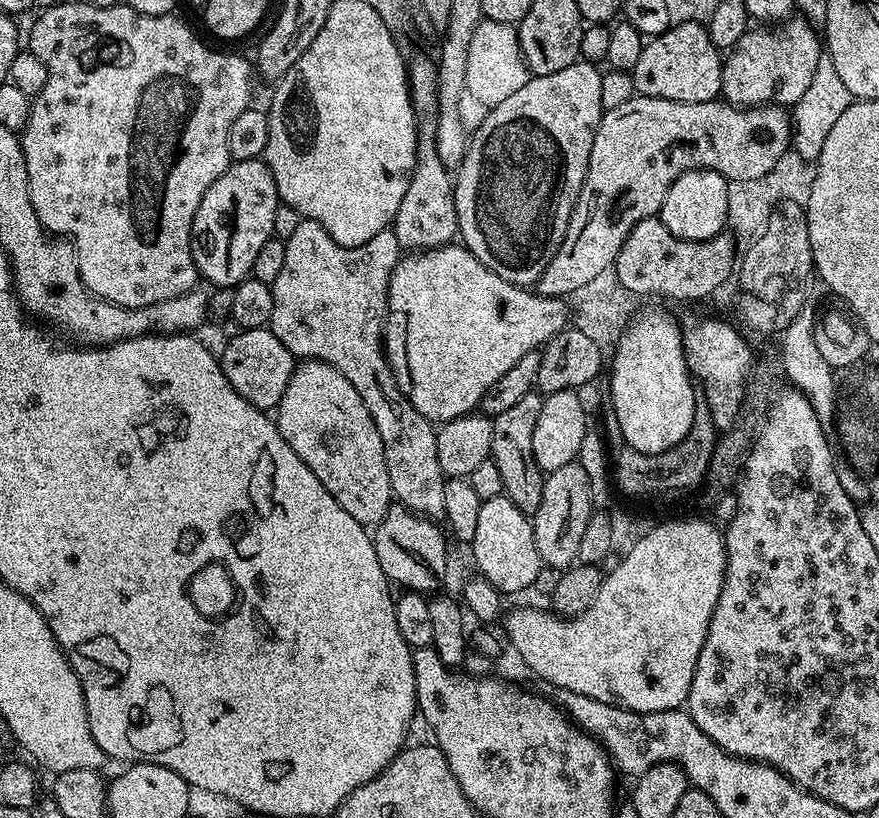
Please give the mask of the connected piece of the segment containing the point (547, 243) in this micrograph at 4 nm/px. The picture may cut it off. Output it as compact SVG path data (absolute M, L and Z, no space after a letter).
M589 62L571 64L554 74L532 76L522 90L491 105L476 133L471 133L465 156L454 176L458 236L470 254L482 266L494 270L498 278L521 286L535 285L550 258L554 258L586 178L590 146L602 115L601 87L601 69Z

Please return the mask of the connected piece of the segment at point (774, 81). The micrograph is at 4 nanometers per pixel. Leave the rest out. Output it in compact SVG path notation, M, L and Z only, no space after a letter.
M788 18L775 26L752 26L738 38L736 45L727 49L722 60L722 82L720 90L723 99L730 104L738 104L741 108L755 108L757 104L778 104L794 106L806 94L810 87L810 78L814 78L814 70L818 70L818 62L822 58L822 40L807 19Z

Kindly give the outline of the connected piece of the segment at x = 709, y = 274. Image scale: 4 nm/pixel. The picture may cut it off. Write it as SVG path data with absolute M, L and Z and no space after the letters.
M651 216L638 222L624 240L614 265L618 281L626 290L632 291L639 298L665 296L668 300L700 300L703 296L711 297L721 291L720 287L727 282L731 272L733 275L734 265L738 260L738 250L736 252L736 244L731 239L736 241L728 234L721 234L709 240L679 240L674 234L670 234L670 230L666 230L660 219Z

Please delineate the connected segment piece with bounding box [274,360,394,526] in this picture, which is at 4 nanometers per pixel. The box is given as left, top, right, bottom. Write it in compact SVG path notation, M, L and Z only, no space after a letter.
M306 360L292 369L292 377L274 409L276 428L290 450L314 470L314 478L334 494L338 506L359 524L375 526L394 503L382 434L362 402L362 394L334 366Z

